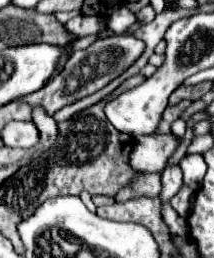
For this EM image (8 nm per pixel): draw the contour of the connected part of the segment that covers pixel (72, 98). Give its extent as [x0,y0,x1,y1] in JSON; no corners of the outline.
[21,36,145,114]

